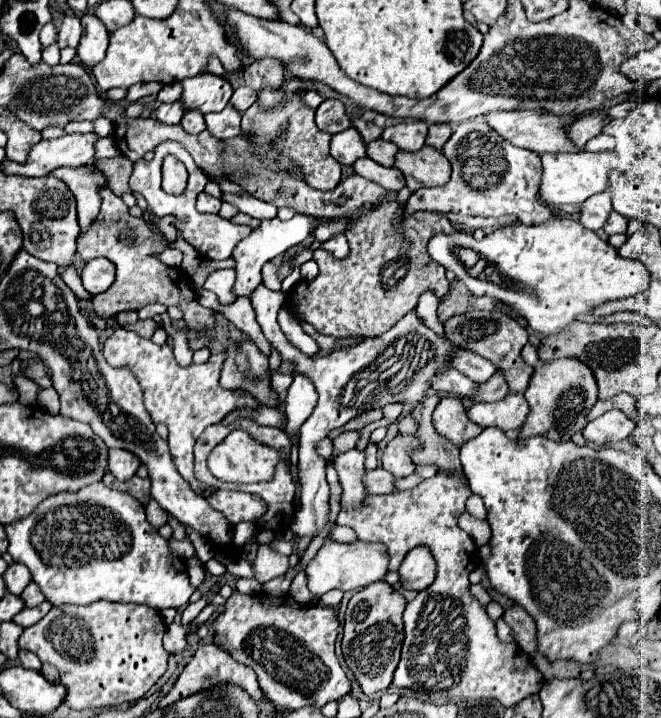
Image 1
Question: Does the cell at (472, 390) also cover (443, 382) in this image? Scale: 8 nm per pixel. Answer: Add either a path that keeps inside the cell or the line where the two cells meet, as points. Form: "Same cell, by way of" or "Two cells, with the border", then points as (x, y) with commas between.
Same cell, by way of (457, 382)

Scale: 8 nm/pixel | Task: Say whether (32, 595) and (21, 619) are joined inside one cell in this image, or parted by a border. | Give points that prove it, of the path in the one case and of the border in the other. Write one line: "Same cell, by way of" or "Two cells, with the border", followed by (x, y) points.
Two cells, with the border (25, 606), (37, 607), (38, 605), (41, 605), (42, 603), (44, 603), (44, 601), (47, 600)

